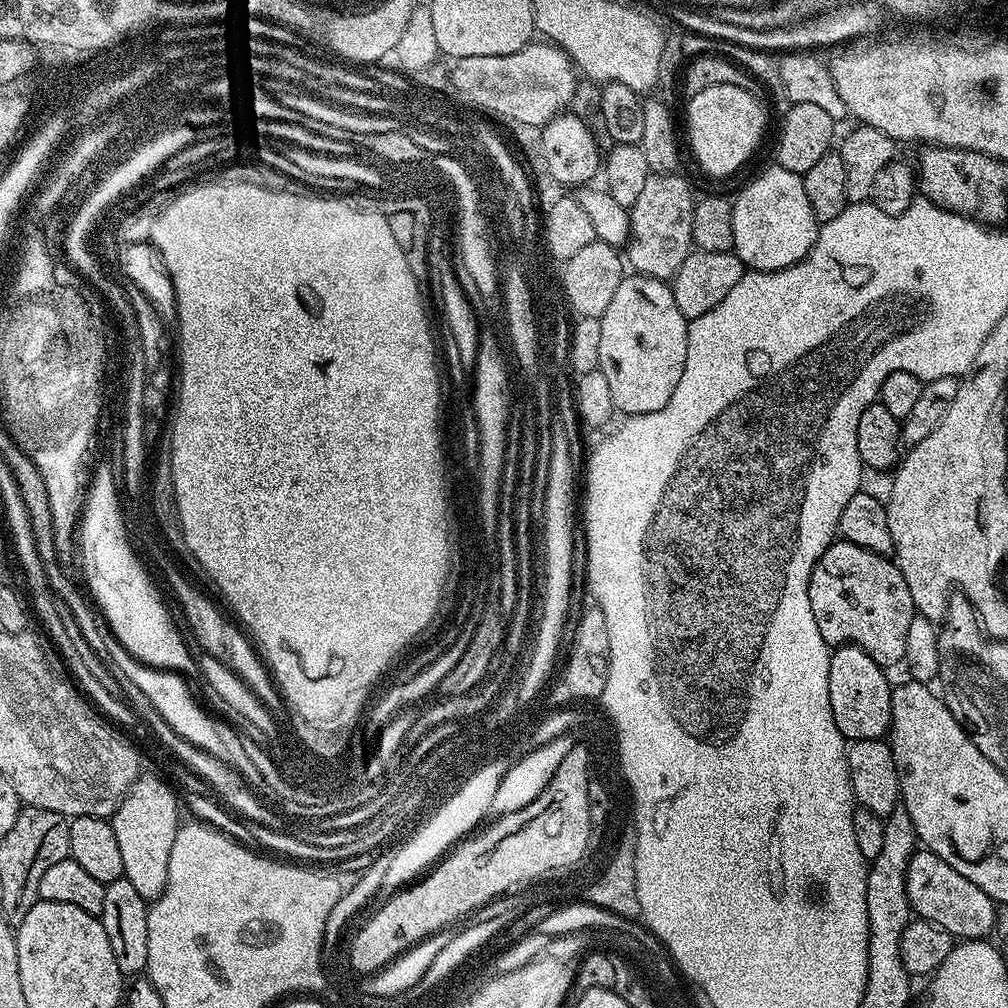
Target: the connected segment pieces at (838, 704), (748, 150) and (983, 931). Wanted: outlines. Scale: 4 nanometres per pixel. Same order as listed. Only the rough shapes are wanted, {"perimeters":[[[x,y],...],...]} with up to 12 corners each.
{"perimeters":[[[845,644],[830,658],[830,710],[845,741],[883,740],[889,673]],[[738,86],[688,105],[688,140],[712,176],[741,171],[764,136],[764,108]],[[930,851],[908,859],[919,919],[954,938],[993,935],[996,901]]]}

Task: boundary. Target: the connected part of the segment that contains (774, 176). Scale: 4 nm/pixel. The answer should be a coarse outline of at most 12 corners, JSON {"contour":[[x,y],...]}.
{"contour":[[777,163],[732,200],[734,252],[777,272],[814,246],[803,175]]}

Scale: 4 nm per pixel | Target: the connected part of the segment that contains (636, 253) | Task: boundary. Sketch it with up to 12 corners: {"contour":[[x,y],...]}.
{"contour":[[649,173],[629,211],[626,260],[670,280],[692,251],[696,200]]}

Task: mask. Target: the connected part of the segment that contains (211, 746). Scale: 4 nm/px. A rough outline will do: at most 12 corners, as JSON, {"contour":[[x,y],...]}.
{"contour":[[127,654],[114,663],[186,742],[227,757],[227,742],[181,673]]}

